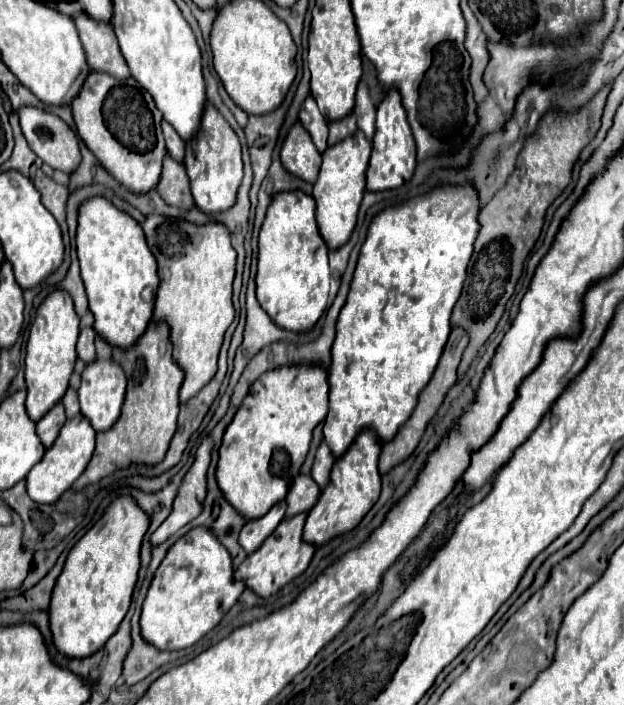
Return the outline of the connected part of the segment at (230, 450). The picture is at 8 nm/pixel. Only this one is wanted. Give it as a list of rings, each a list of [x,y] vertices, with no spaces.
[[[322,364],[314,366],[282,366],[264,372],[242,400],[234,420],[224,432],[220,446],[220,460],[216,468],[216,480],[226,500],[246,518],[258,518],[266,514],[274,504],[286,498],[286,492],[300,472],[300,466],[308,454],[312,430],[328,414],[328,370]]]

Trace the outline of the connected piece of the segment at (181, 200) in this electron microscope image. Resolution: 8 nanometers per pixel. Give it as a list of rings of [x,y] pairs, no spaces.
[[[166,154],[166,160],[162,162],[162,180],[158,180],[158,188],[156,190],[158,190],[158,194],[168,204],[180,206],[184,210],[188,210],[188,208],[194,206],[186,170],[170,154]]]

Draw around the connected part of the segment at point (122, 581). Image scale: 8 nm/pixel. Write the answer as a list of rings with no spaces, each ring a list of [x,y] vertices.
[[[118,496],[112,504],[104,510],[102,518],[74,544],[70,550],[64,570],[56,580],[52,602],[50,602],[50,630],[54,636],[54,644],[60,652],[72,658],[86,658],[100,650],[106,640],[118,630],[122,618],[128,612],[132,592],[138,580],[140,570],[140,546],[142,538],[150,526],[150,518],[142,512],[132,496]]]

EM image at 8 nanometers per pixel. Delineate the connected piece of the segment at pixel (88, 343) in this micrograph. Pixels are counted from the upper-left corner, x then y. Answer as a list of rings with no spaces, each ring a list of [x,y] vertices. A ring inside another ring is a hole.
[[[82,328],[82,330],[80,330],[76,348],[78,348],[78,356],[80,356],[84,362],[96,358],[96,350],[94,350],[94,330],[92,330],[92,328]]]

